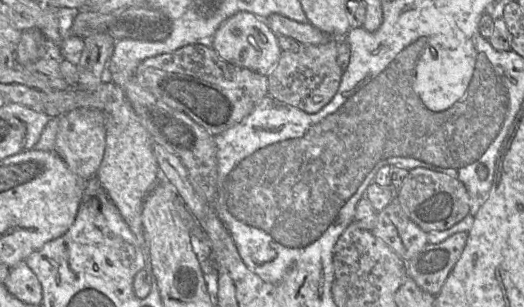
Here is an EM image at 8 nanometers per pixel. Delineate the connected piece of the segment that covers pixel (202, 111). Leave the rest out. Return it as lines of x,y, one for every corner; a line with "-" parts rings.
200,44
186,45
174,52
147,58
138,65
134,77
158,100
185,113
212,136
240,123
269,94
267,76
232,65
221,59
212,47

